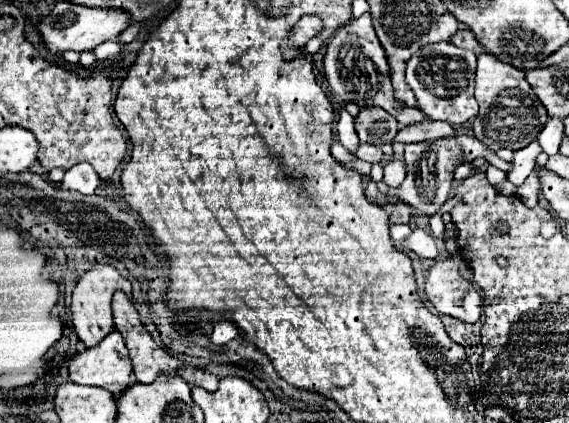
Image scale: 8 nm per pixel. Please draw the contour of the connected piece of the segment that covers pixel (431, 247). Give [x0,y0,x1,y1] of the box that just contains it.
[404,227,438,259]

